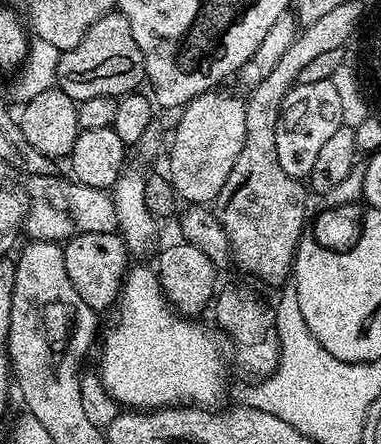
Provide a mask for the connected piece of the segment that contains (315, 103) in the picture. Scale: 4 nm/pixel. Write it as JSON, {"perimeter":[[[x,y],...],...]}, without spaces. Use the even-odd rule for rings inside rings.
{"perimeter":[[[331,80],[294,85],[285,97],[281,118],[277,124],[275,147],[279,151],[279,167],[283,167],[283,171],[287,171],[287,175],[292,177],[308,178],[311,167],[315,167],[315,158],[319,156],[319,150],[327,144],[331,135],[335,135],[335,131],[343,128],[342,115],[339,94]]]}

